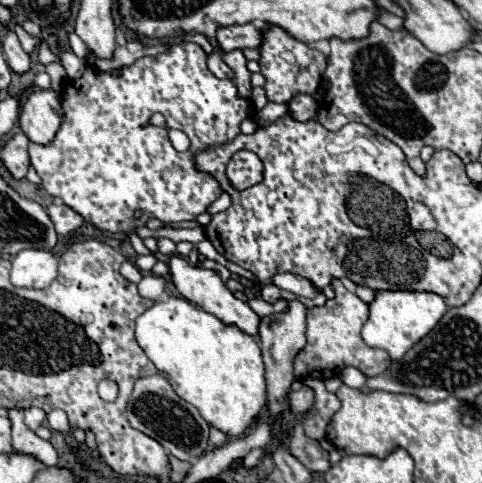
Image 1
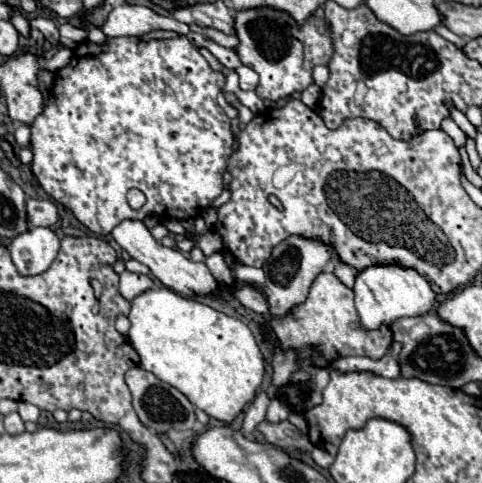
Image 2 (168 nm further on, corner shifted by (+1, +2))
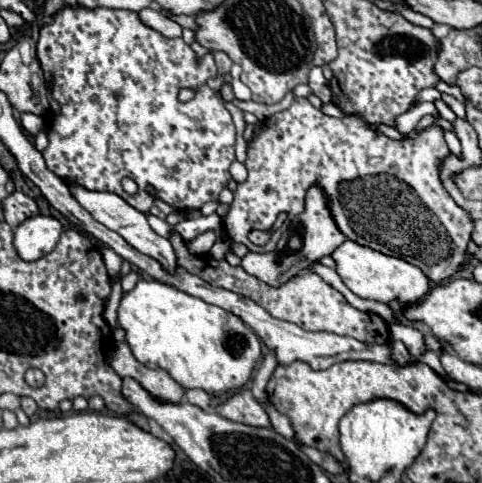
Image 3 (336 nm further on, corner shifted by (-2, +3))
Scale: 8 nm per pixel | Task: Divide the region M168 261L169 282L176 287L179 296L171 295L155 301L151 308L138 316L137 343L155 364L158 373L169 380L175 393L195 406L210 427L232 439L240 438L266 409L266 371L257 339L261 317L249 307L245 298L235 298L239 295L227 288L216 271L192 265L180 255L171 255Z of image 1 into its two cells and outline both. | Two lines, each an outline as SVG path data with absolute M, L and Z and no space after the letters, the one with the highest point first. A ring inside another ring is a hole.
M171 255L168 261L169 282L176 287L179 296L196 304L196 306L199 306L205 312L213 314L223 324L236 326L241 332L245 332L249 336L258 337L258 324L261 324L261 317L249 307L248 301L245 298L241 296L242 300L235 298L239 295L227 288L227 285L216 271L211 269L205 270L204 268L192 265L186 258L182 258L180 255Z
M178 295L155 301L151 308L141 313L136 319L135 336L158 373L169 380L178 396L199 410L210 427L217 428L232 439L240 438L266 409L266 371L256 337L241 332L236 326L223 324L213 314Z

